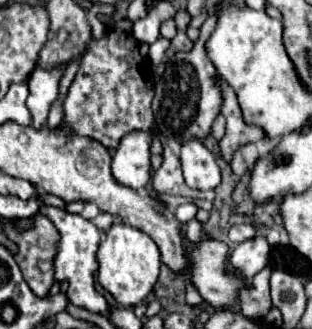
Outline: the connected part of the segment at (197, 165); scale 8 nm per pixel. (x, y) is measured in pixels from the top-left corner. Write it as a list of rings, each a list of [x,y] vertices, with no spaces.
[[[200,140],[182,144],[180,152],[184,180],[190,188],[214,190],[220,184],[220,168],[216,156]]]

